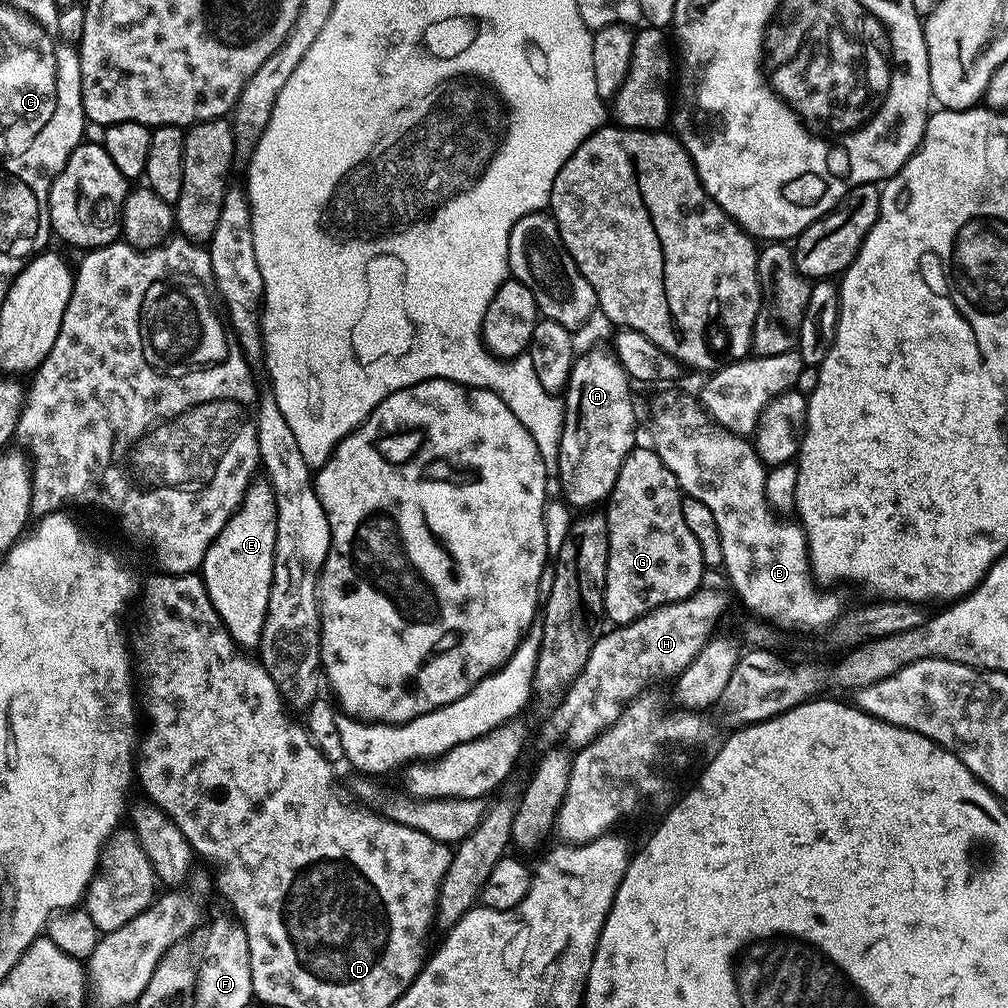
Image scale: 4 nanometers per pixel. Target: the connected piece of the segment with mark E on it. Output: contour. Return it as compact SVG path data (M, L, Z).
M256 478L244 491L244 501L240 507L226 522L226 526L222 526L210 550L206 550L202 565L202 579L210 602L232 639L244 650L255 649L262 638L262 626L266 622L266 610L270 602L275 541L274 490L267 479Z

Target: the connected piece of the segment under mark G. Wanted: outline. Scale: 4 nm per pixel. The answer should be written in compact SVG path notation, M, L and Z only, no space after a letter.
M651 446L633 447L632 453L622 462L622 470L618 470L618 482L614 482L614 490L609 494L606 501L606 515L608 518L608 557L606 558L606 586L604 587L604 616L612 619L613 625L619 626L634 622L647 612L653 612L655 608L661 608L663 604L673 604L679 600L690 598L694 593L700 591L705 583L704 575L706 569L702 550L698 550L698 542L694 539L694 534L690 534L690 529L686 526L686 518L682 518L682 502L685 497L680 491L680 483L676 480L676 475L658 458L656 449Z

